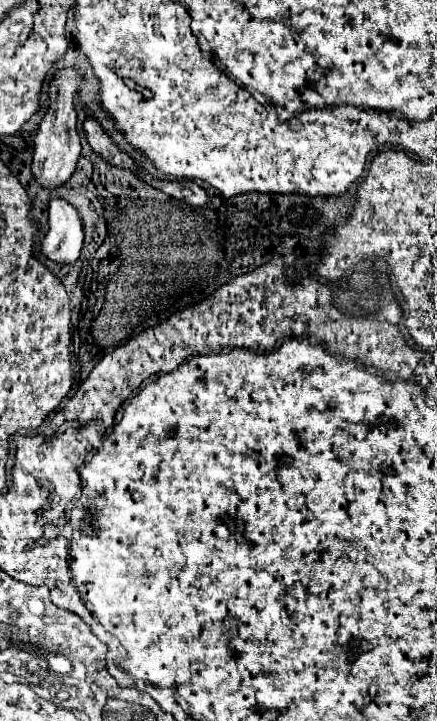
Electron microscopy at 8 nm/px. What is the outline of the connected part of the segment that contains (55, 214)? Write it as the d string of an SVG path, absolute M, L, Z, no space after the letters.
M52 196L48 206L48 226L50 230L42 240L42 252L58 264L76 262L80 258L84 232L82 220L72 204L60 196Z

